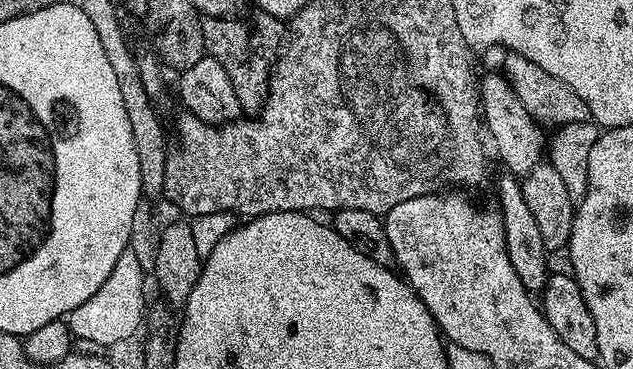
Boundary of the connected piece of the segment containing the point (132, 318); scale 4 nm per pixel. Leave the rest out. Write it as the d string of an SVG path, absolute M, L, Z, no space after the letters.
M127 250L123 254L119 254L119 262L115 262L111 274L107 274L107 282L103 282L103 286L99 286L99 290L95 290L95 294L91 294L91 298L87 298L87 302L83 302L83 306L79 306L74 312L69 313L67 323L74 337L78 341L86 340L89 344L121 344L124 340L131 339L136 332L138 335L143 324L143 317L147 312L145 270L147 274L146 265L145 268L141 265L140 258L133 253L133 250Z

